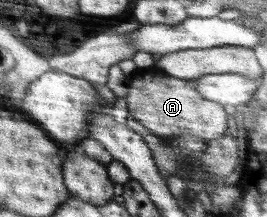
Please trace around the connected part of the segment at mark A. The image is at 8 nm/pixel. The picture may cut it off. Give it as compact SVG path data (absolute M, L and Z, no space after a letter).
M156 64L150 68L136 68L127 78L127 108L132 117L156 136L189 134L200 139L222 138L228 131L228 116L224 106L204 99L193 80L180 79L165 73Z

